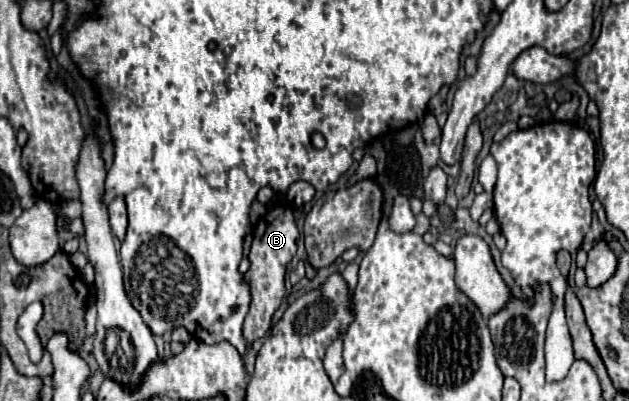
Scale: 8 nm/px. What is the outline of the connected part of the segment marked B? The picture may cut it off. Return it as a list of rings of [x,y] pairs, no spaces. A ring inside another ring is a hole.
[[[277,206],[269,210],[265,214],[265,220],[261,220],[255,230],[251,252],[249,252],[251,268],[245,274],[245,282],[249,284],[251,296],[253,296],[251,306],[249,306],[249,316],[245,318],[245,324],[243,324],[243,336],[247,344],[263,338],[271,326],[271,318],[285,296],[287,264],[297,252],[297,240],[299,240],[299,230],[297,230],[293,212],[287,206]]]

